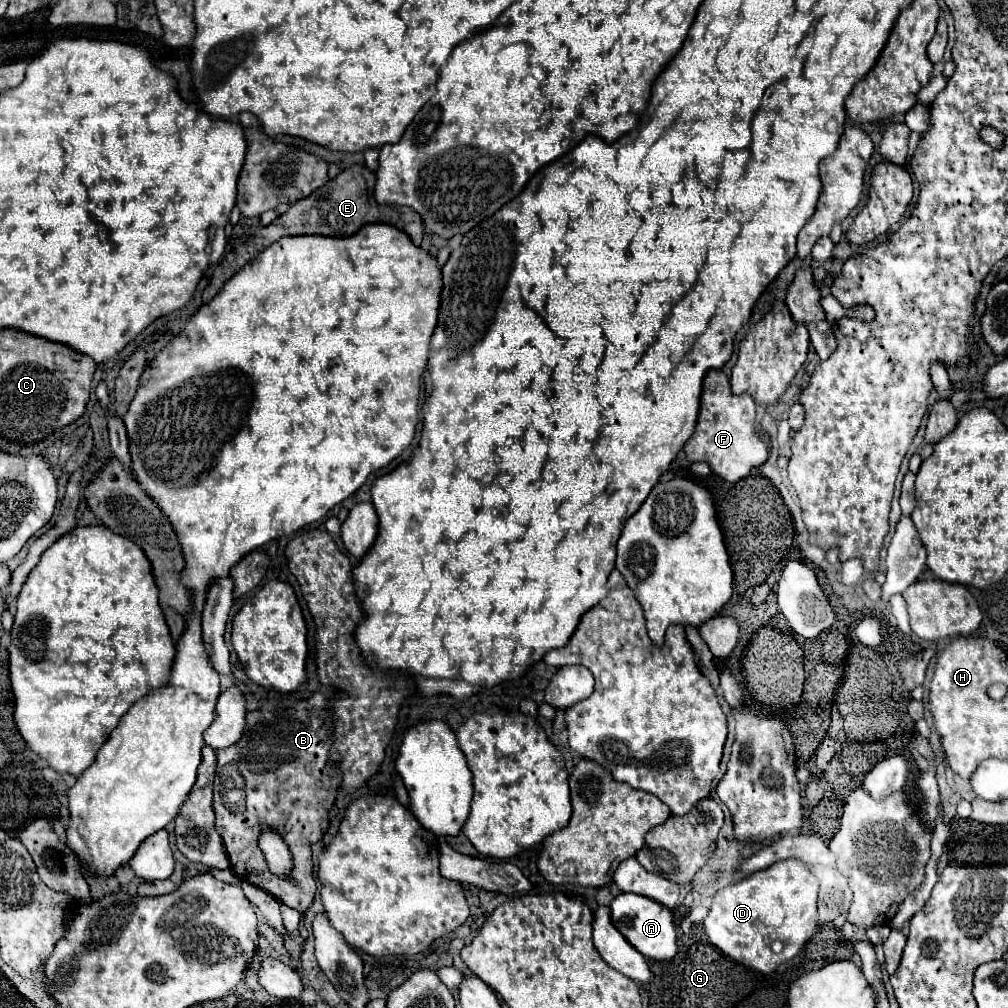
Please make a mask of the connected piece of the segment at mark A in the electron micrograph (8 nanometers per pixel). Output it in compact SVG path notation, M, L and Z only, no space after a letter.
M621 892L611 904L611 918L615 928L629 940L631 946L635 946L645 958L653 960L673 960L679 952L677 946L677 930L675 930L675 920L673 912L669 908L663 908L663 904L655 904L651 898L643 898L639 894L629 894Z

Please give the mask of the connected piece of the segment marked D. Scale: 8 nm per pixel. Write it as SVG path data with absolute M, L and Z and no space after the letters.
M781 860L717 892L703 928L711 944L735 962L761 974L773 974L779 964L797 956L815 934L817 892L819 882L801 860Z

